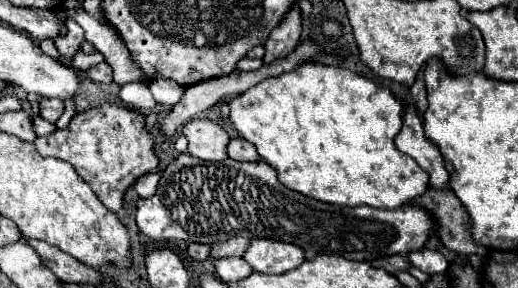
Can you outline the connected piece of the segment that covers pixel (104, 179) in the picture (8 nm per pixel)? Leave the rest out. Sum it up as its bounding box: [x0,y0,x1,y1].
[34,103,158,213]

